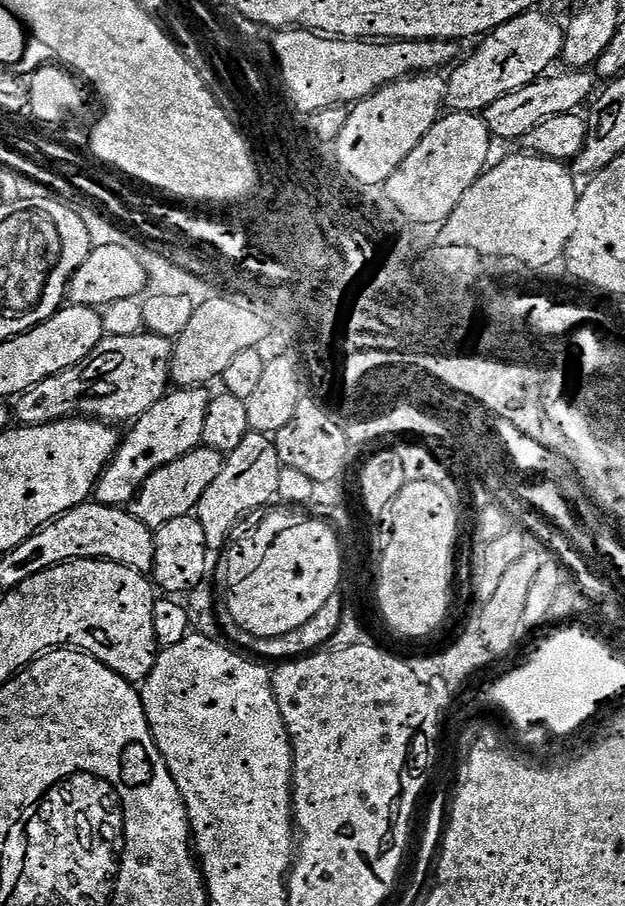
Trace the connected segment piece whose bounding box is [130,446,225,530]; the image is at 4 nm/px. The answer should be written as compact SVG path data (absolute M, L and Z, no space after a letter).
M201 446L185 456L179 456L174 462L162 466L142 485L130 504L133 516L150 529L158 529L166 522L174 522L174 518L189 515L196 504L206 494L206 486L218 478L224 468L225 457L215 452L213 448Z

